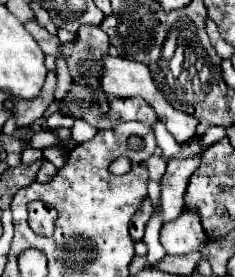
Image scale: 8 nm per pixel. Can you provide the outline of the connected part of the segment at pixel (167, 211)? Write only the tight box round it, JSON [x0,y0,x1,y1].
[156,153,202,223]

